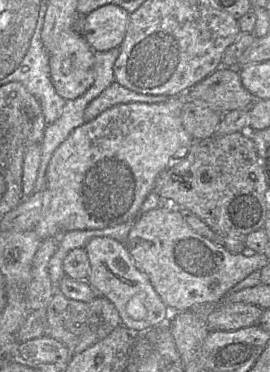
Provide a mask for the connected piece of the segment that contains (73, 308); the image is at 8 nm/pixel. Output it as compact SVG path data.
M55 291L47 308L46 336L62 342L72 355L105 338L121 324L119 313L107 298L98 295L88 302L67 298Z

